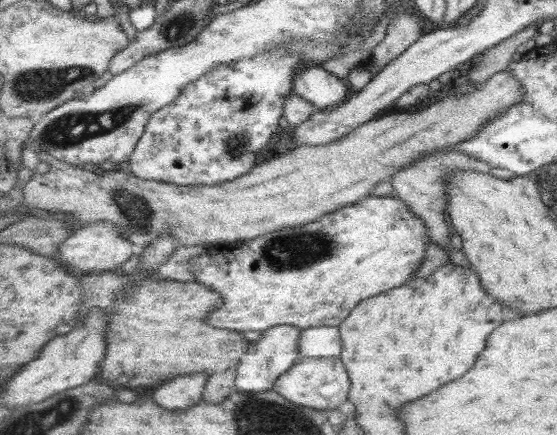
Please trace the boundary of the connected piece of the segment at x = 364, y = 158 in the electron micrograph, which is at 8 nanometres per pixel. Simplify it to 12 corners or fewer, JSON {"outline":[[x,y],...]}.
{"outline":[[509,70],[217,185],[45,152],[31,215],[235,244],[373,196],[524,93]]}

